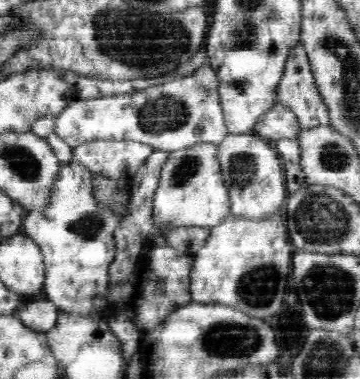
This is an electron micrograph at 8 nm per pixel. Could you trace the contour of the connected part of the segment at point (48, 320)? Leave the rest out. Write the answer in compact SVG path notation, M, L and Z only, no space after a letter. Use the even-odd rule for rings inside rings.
M44 296L31 298L30 302L16 311L23 324L36 332L47 332L55 327L60 312L59 308Z

